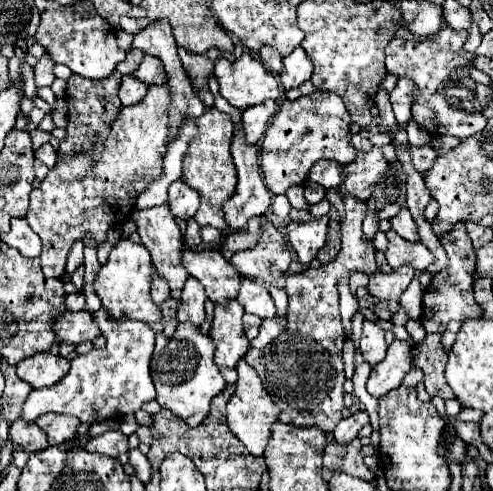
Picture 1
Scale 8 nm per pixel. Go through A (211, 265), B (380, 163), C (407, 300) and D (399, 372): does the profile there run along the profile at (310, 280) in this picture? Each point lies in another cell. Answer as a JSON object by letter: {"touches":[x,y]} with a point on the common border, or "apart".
{"A":"apart","B":{"touches":[354,198]},"C":"apart","D":"apart"}

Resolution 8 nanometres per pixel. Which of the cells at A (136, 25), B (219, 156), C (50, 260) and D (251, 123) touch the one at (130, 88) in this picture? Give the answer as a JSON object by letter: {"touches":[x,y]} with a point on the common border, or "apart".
{"A":"apart","B":"apart","C":{"touches":[139,101]},"D":"apart"}

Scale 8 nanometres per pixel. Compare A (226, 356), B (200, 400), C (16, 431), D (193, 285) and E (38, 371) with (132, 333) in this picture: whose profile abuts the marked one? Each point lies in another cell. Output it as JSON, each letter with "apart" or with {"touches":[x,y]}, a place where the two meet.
{"A":"apart","B":{"touches":[150,370]},"C":{"touches":[25,421]},"D":"apart","E":{"touches":[57,381]}}

